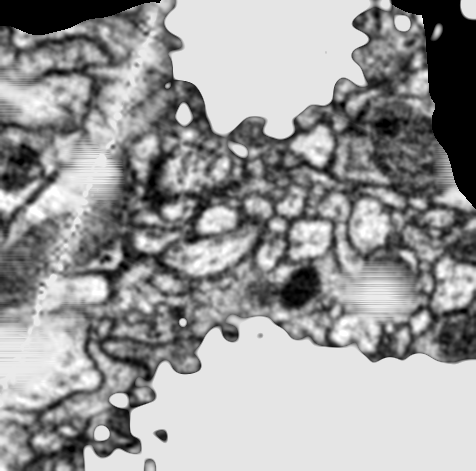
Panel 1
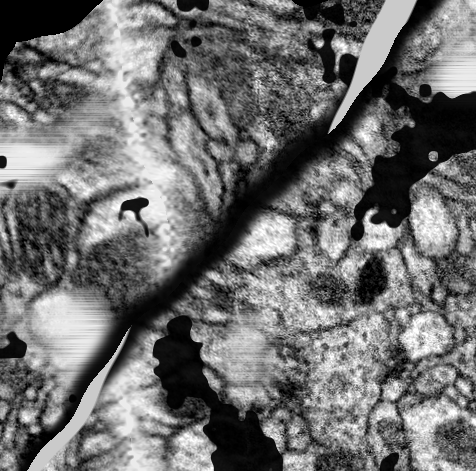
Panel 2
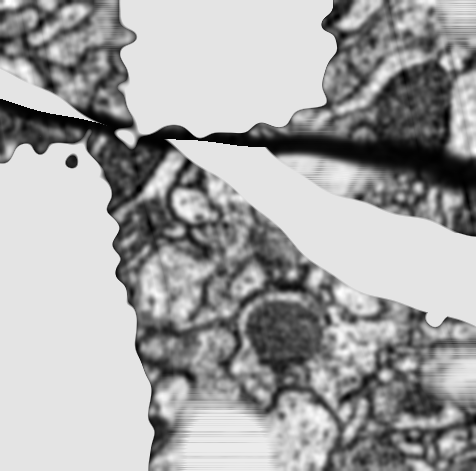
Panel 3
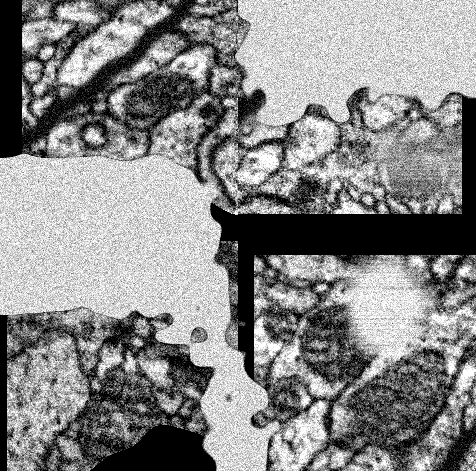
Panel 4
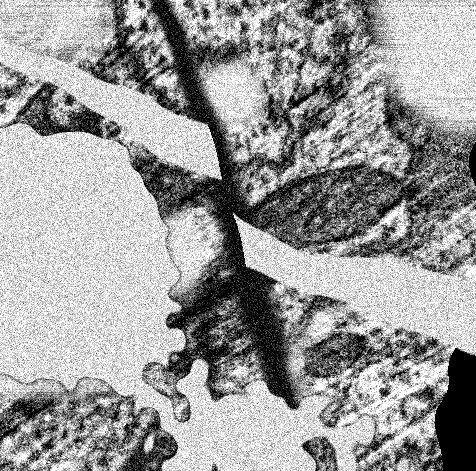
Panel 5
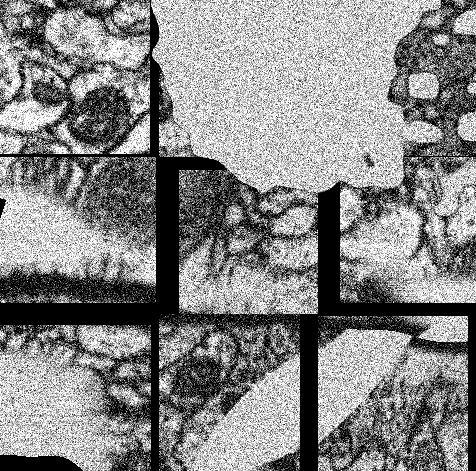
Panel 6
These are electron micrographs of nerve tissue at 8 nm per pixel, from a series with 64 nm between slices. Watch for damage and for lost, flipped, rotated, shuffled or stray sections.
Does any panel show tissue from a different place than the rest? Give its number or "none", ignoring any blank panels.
5

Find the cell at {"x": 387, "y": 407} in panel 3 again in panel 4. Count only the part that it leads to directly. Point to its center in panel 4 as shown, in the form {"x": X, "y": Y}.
{"x": 201, "y": 382}

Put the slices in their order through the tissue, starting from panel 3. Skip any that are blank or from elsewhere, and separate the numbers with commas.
3, 4, 6, 1, 2

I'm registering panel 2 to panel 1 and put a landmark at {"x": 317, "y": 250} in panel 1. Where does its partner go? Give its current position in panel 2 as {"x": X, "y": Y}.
{"x": 380, "y": 244}

